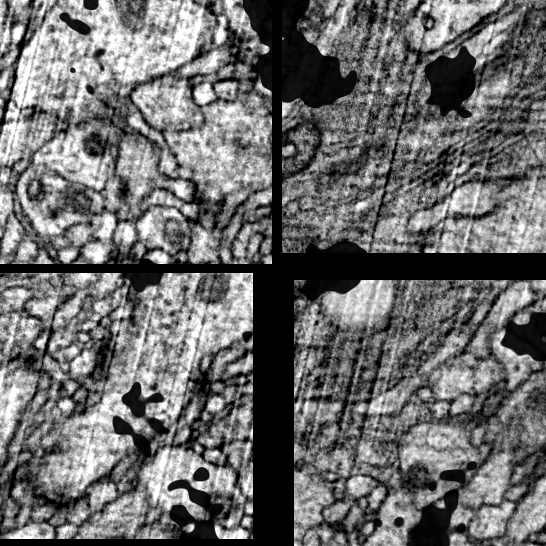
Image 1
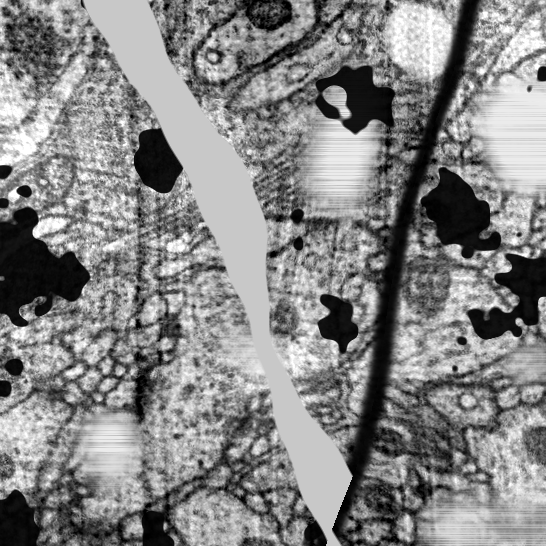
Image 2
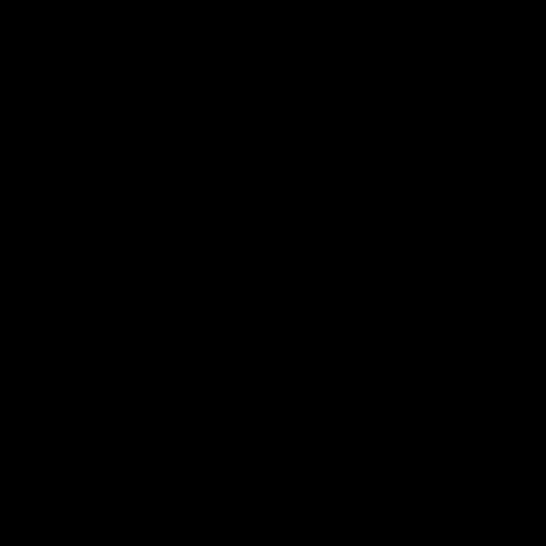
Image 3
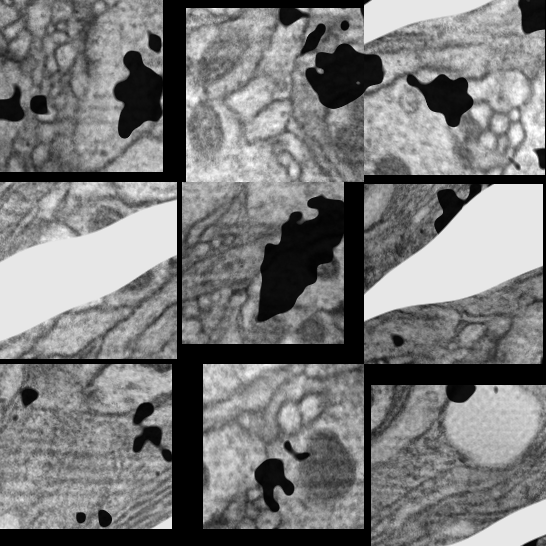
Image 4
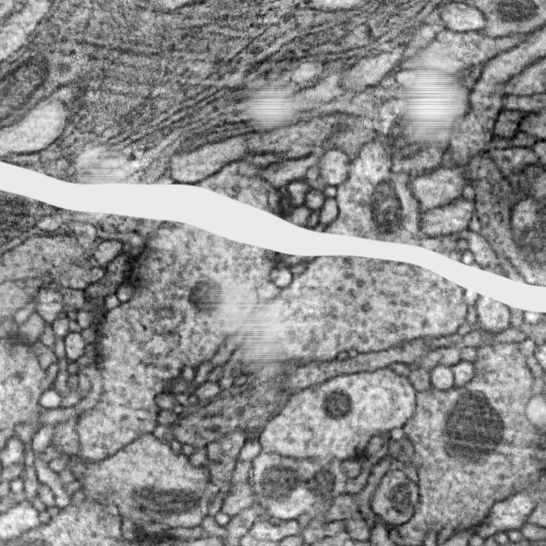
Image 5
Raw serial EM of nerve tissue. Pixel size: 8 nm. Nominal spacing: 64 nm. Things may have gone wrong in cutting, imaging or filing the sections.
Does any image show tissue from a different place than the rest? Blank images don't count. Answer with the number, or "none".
none

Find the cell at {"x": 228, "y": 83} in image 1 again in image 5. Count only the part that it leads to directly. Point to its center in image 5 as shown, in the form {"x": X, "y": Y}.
{"x": 463, "y": 373}

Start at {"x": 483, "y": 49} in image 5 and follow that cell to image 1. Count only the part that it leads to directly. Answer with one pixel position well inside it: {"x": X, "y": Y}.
{"x": 466, "y": 376}

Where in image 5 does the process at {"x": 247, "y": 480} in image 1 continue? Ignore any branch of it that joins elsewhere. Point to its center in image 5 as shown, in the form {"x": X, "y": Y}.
{"x": 240, "y": 501}

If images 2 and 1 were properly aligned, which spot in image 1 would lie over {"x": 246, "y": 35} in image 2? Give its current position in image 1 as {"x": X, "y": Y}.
{"x": 457, "y": 0}

